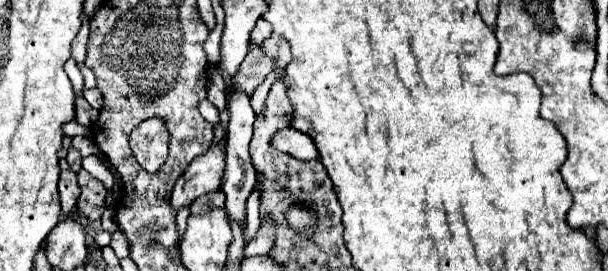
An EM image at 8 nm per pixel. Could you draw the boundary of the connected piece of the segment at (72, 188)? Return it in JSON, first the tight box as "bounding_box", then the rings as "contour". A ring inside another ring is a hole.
{"bounding_box":[59,160,79,216],"contour":[[[59,160],[61,176],[59,176],[59,196],[61,196],[61,212],[69,216],[77,204],[79,198],[79,186],[77,186],[77,174],[69,168],[65,160]]]}

